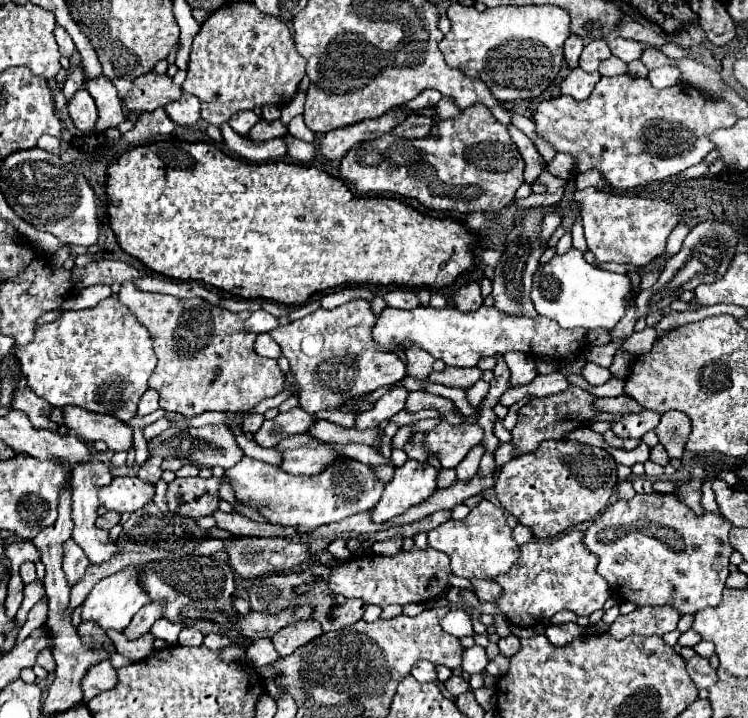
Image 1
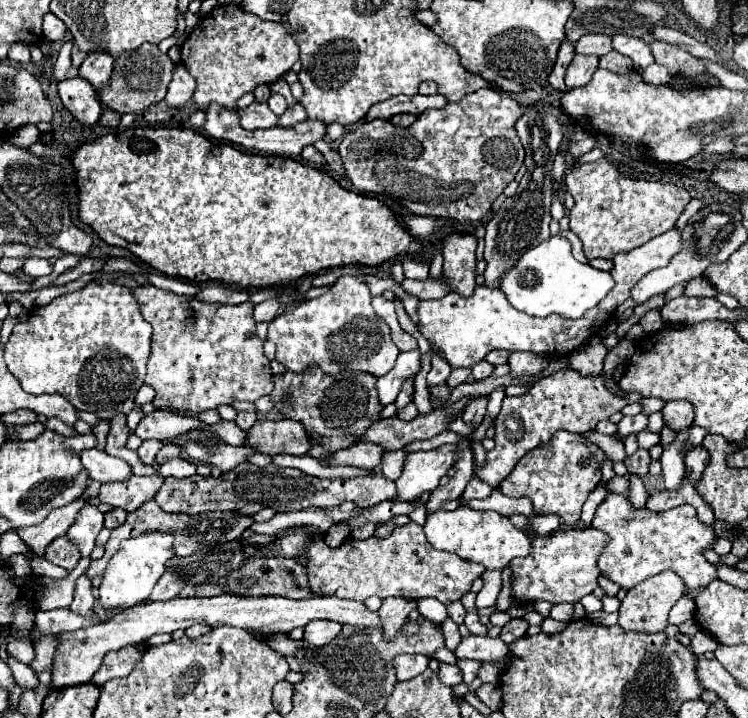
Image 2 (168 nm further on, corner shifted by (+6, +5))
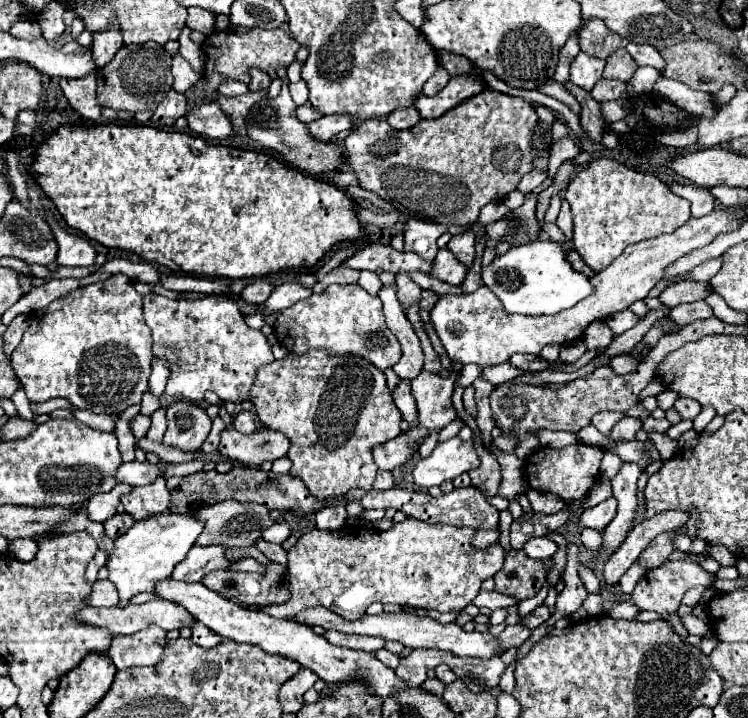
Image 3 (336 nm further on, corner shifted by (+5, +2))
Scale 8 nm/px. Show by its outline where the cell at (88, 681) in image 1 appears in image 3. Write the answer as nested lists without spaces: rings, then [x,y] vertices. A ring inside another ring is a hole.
[[[148,627],[136,635],[116,635],[108,649],[108,657],[116,671],[128,667],[156,665],[160,661],[162,649],[166,645],[166,631],[160,627]]]

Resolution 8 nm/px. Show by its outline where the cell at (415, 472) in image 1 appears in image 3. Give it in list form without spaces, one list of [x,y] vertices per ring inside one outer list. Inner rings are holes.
[[[458,437],[440,443],[430,457],[420,459],[414,467],[414,483],[420,489],[440,485],[442,481],[456,479],[480,465],[480,459],[472,447],[472,441],[460,441]]]

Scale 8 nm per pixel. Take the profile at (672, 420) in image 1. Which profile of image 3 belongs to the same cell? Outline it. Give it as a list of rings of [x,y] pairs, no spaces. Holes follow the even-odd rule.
[[[680,397],[674,407],[678,409],[678,413],[682,415],[682,419],[694,419],[698,413],[700,413],[700,403],[696,403],[694,399],[686,399],[686,397]]]

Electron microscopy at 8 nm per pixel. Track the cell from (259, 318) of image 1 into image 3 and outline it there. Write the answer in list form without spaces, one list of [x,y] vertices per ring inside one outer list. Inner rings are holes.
[[[282,283],[278,285],[272,295],[264,301],[264,309],[262,315],[272,315],[272,313],[280,313],[288,307],[292,307],[294,303],[298,303],[300,299],[306,299],[312,295],[312,289],[306,289],[298,283]]]

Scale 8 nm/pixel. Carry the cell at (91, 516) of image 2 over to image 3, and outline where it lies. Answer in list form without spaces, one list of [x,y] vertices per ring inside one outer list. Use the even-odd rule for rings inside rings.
[[[116,485],[112,491],[108,493],[98,493],[94,495],[88,503],[86,503],[86,511],[88,511],[88,519],[104,523],[106,519],[110,519],[116,513],[116,507],[120,503],[120,495],[132,491],[132,487],[128,485]]]

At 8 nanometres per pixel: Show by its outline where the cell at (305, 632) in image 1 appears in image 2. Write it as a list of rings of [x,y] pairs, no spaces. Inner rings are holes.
[[[313,620],[305,626],[305,640],[315,646],[325,646],[341,632],[341,624],[327,622],[327,620]]]

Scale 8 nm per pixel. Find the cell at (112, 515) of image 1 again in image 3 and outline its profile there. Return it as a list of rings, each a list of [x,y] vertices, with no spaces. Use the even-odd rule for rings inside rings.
[[[116,513],[112,519],[104,521],[106,535],[112,537],[112,539],[118,539],[120,535],[124,535],[132,525],[134,525],[134,519],[128,513]]]

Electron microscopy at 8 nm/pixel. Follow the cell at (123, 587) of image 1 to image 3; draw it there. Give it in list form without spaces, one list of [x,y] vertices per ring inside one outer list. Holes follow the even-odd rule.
[[[164,513],[154,519],[136,521],[130,531],[114,541],[112,557],[106,563],[110,571],[108,579],[116,585],[120,599],[132,599],[140,591],[152,591],[156,587],[156,581],[168,579],[174,565],[188,555],[202,529],[204,523],[200,523],[196,517],[178,513]]]

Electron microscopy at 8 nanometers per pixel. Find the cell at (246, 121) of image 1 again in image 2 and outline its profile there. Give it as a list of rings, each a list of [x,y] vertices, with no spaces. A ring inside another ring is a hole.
[[[253,102],[247,108],[239,110],[241,116],[241,126],[245,130],[265,130],[265,128],[275,128],[279,122],[279,116],[271,112],[267,102]]]

